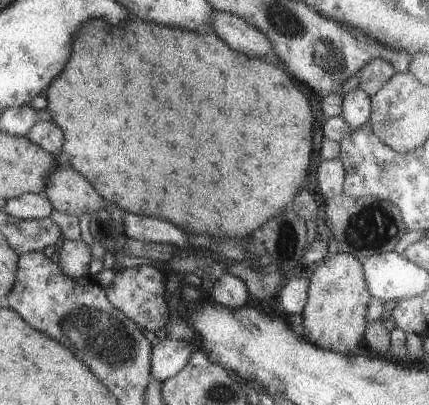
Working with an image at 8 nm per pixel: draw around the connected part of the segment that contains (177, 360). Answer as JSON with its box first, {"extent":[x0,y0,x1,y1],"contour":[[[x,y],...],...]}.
{"extent":[149,339,194,382],"contour":[[[165,339],[150,346],[149,375],[162,382],[183,369],[194,346],[184,340]]]}

